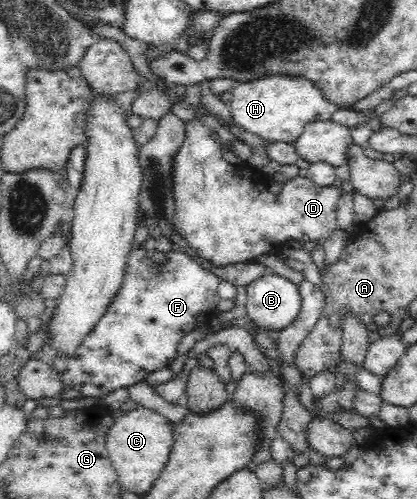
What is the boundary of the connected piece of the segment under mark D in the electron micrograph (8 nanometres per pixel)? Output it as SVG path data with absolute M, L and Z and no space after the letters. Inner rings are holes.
M190 122L186 126L186 138L175 152L171 162L171 188L174 189L175 224L179 236L187 246L194 249L198 258L207 259L214 268L224 268L238 262L252 262L256 257L280 253L287 240L298 240L303 244L330 236L338 230L338 200L341 189L334 186L316 186L308 177L297 176L283 183L281 194L258 190L252 180L240 176L234 165L224 162L220 146L216 144L216 134L208 132L200 122Z

